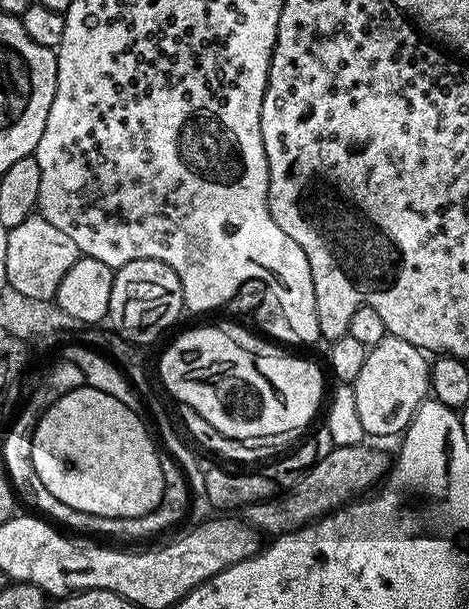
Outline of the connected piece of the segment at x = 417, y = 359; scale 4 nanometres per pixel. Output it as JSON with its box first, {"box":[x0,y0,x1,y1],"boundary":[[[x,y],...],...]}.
{"box":[354,335,431,437],"boundary":[[[387,335],[368,351],[365,366],[354,382],[357,415],[368,437],[395,436],[407,431],[415,412],[428,399],[431,369],[428,357],[417,346]]]}

